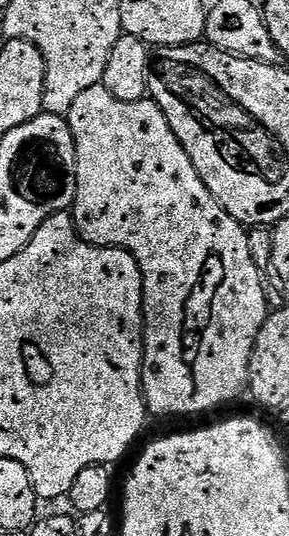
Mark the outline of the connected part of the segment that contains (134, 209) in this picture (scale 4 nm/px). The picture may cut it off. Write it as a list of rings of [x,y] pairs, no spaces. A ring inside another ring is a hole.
[[[104,84],[90,87],[90,91],[82,91],[78,99],[74,99],[74,107],[66,114],[68,126],[72,129],[76,144],[76,202],[70,210],[76,229],[81,237],[92,245],[102,245],[109,249],[125,249],[135,259],[142,271],[144,280],[144,403],[149,414],[160,417],[184,417],[187,413],[204,413],[207,409],[216,409],[227,401],[232,401],[240,392],[245,392],[248,383],[248,368],[254,351],[254,343],[260,328],[268,318],[270,304],[264,294],[262,271],[254,263],[250,255],[250,243],[245,226],[233,219],[227,211],[217,203],[214,195],[202,183],[190,155],[182,147],[182,143],[174,135],[166,115],[159,109],[155,101],[119,101],[110,95]]]

